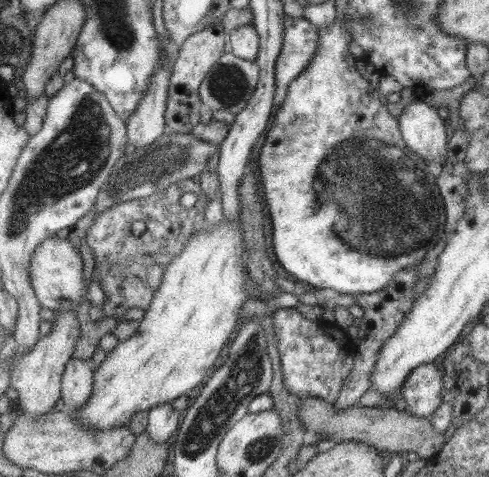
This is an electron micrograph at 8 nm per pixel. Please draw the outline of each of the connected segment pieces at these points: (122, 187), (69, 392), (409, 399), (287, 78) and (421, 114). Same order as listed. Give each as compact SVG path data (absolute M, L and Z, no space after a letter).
M166 132L155 138L145 148L135 148L131 153L121 155L111 167L105 182L100 186L97 198L93 203L93 210L99 214L107 206L117 202L153 196L157 191L163 191L170 184L180 182L185 178L192 178L206 168L209 157L219 148L218 144L211 144L199 140L191 133Z
M71 357L65 364L60 383L60 398L64 402L64 410L74 414L75 410L79 410L87 402L91 394L93 371L87 361Z
M438 362L413 368L399 388L407 414L429 418L441 403L441 380L442 370Z
M287 17L283 22L283 44L274 66L275 108L285 99L288 85L307 67L317 51L317 28L303 18Z
M413 100L403 107L398 128L407 148L427 163L443 165L447 151L447 130L435 107Z

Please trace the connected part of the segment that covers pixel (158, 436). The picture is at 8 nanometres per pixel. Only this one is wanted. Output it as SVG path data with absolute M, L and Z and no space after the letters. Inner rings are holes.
M170 403L155 405L148 410L145 432L155 444L162 444L178 430L179 418L181 412L173 409Z

